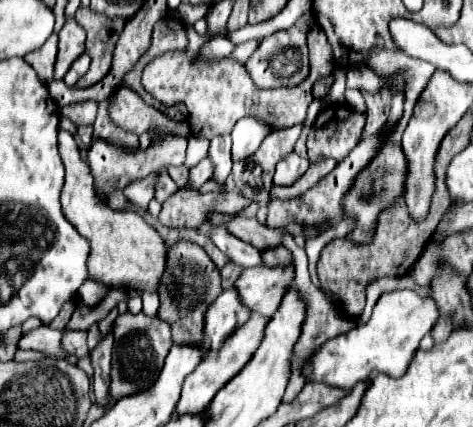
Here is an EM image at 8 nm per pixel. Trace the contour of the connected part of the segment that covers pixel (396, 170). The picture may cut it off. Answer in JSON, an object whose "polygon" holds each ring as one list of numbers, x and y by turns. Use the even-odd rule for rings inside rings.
{"polygon":[[385,147,383,155,379,155,359,177,357,183,353,185,353,191,345,195,343,199,343,215,355,215,357,217,357,227,349,235,357,235,357,239,365,239,369,231,373,231,373,223,377,223,377,211,393,199,393,195,403,195,403,185,405,185,405,155,401,147]]}

